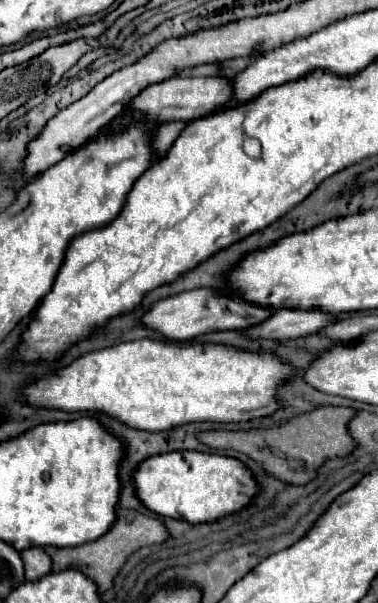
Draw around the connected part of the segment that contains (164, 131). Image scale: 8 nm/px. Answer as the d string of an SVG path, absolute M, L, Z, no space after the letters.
M177 121L177 123L169 123L169 125L159 125L157 133L155 133L155 141L153 141L153 147L157 149L157 153L165 155L169 151L169 147L173 145L173 141L179 137L181 129L185 127L185 123Z

